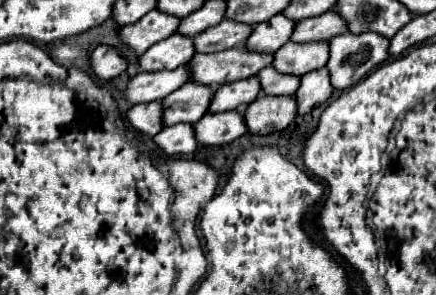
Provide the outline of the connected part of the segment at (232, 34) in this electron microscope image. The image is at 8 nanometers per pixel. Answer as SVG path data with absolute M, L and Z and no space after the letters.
M224 19L218 25L202 31L194 37L194 47L198 53L216 53L232 47L244 47L252 27L246 23L232 23L232 19Z

